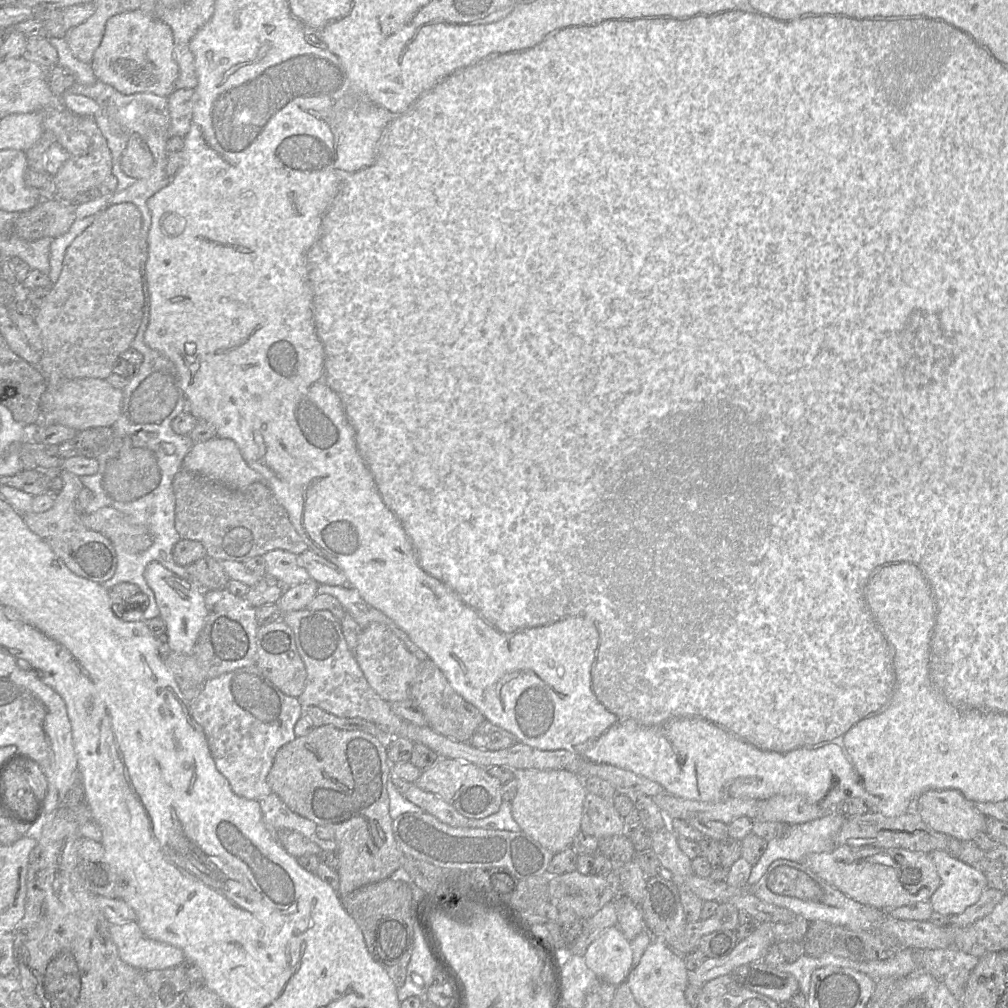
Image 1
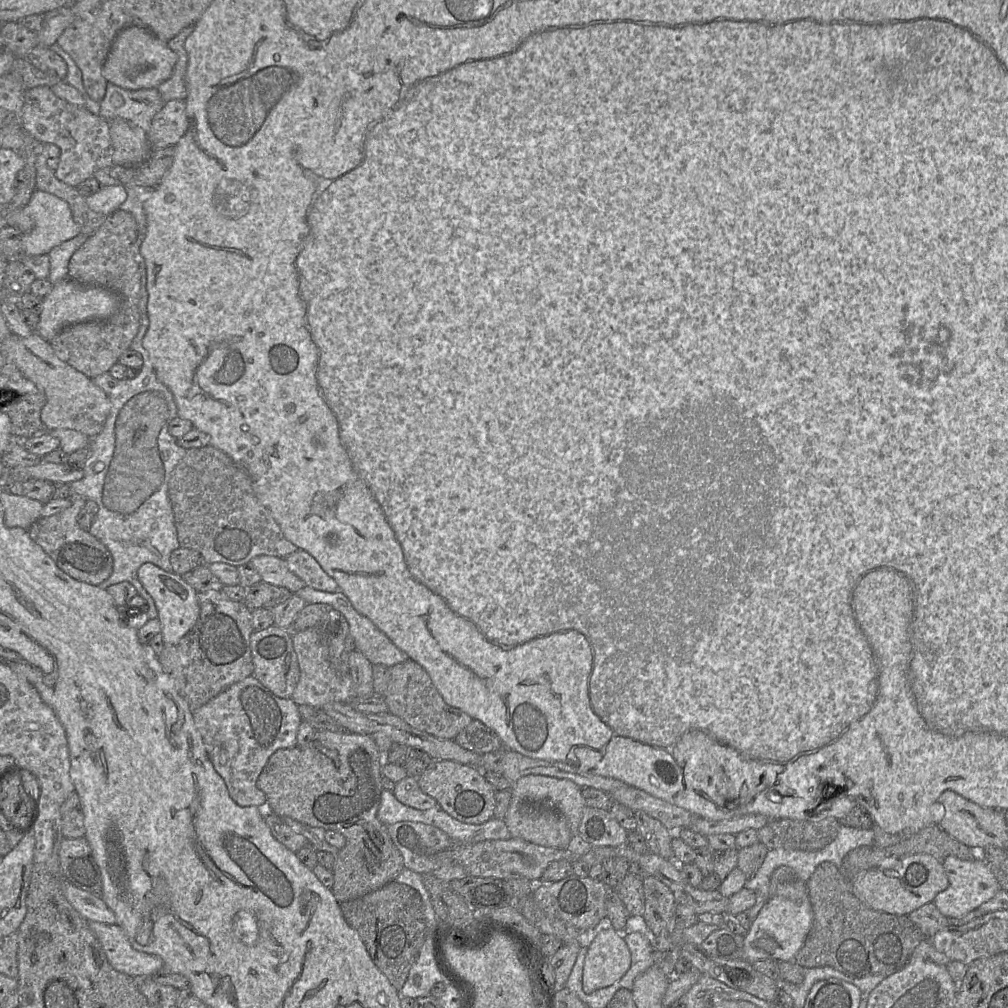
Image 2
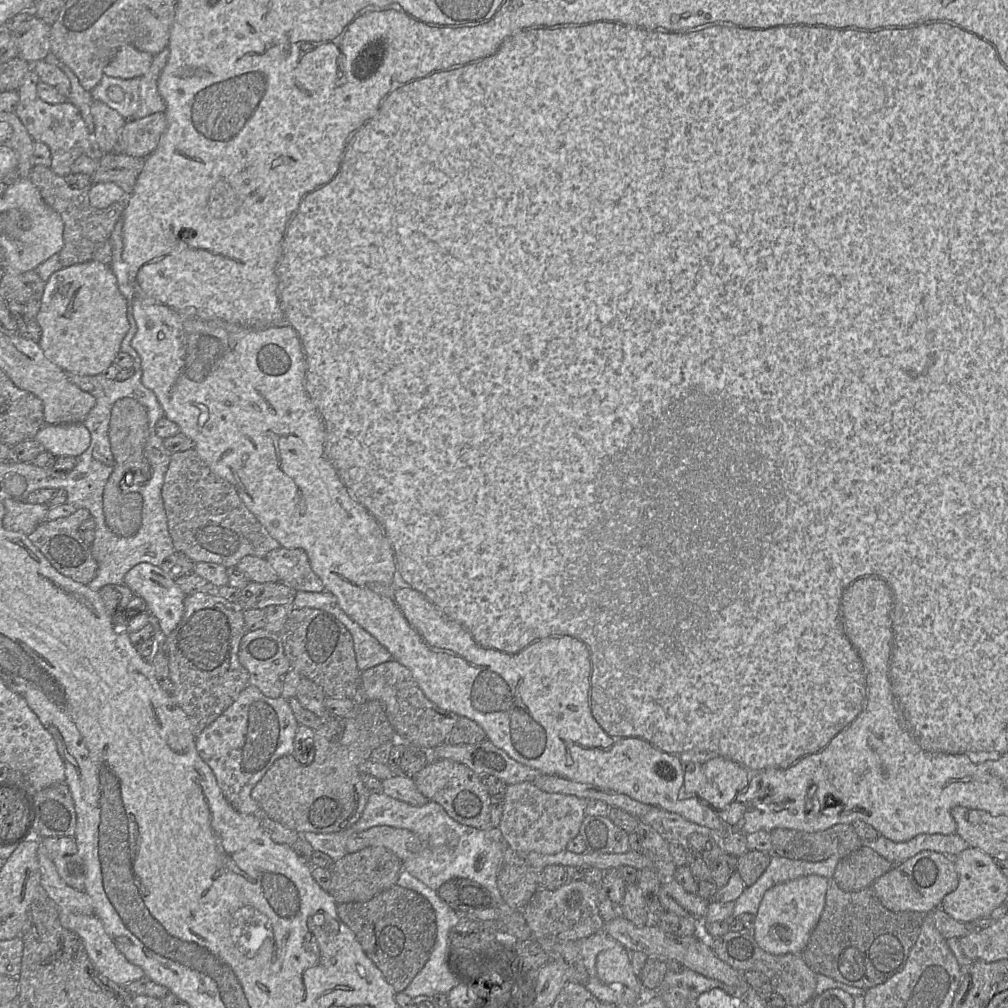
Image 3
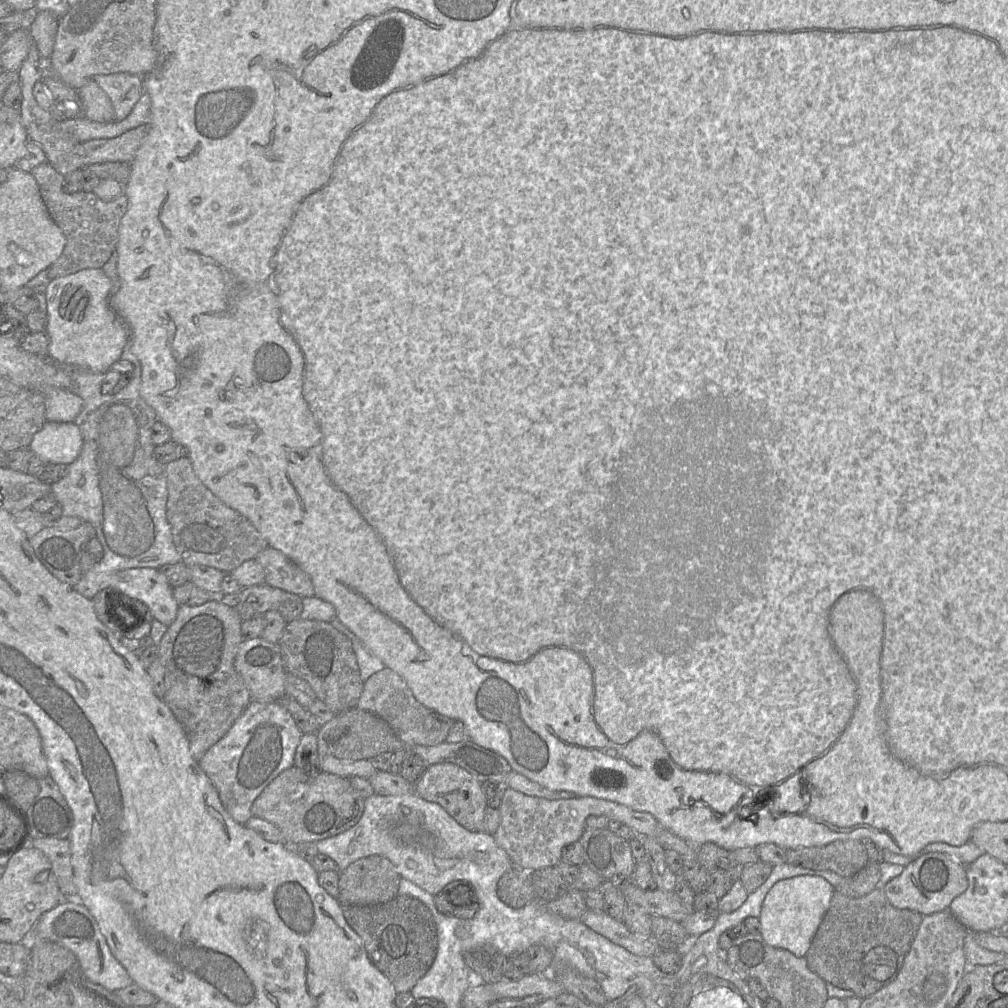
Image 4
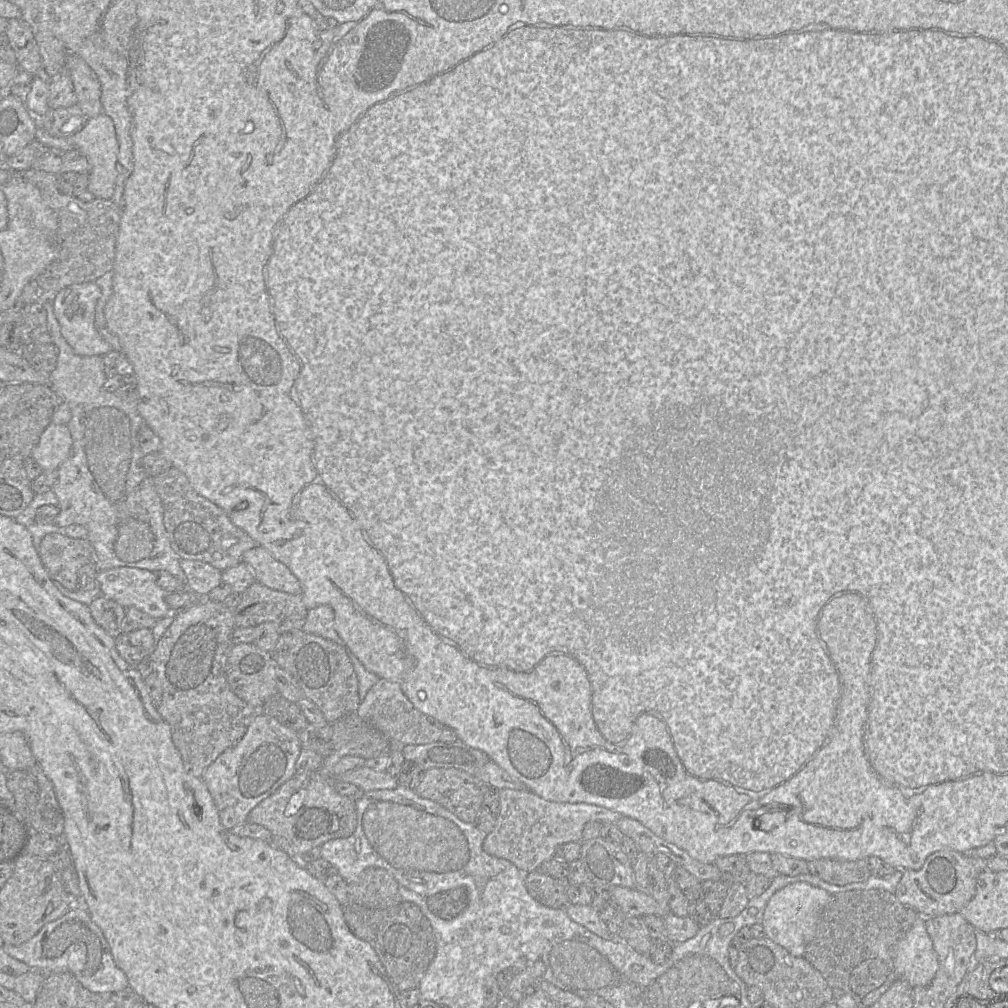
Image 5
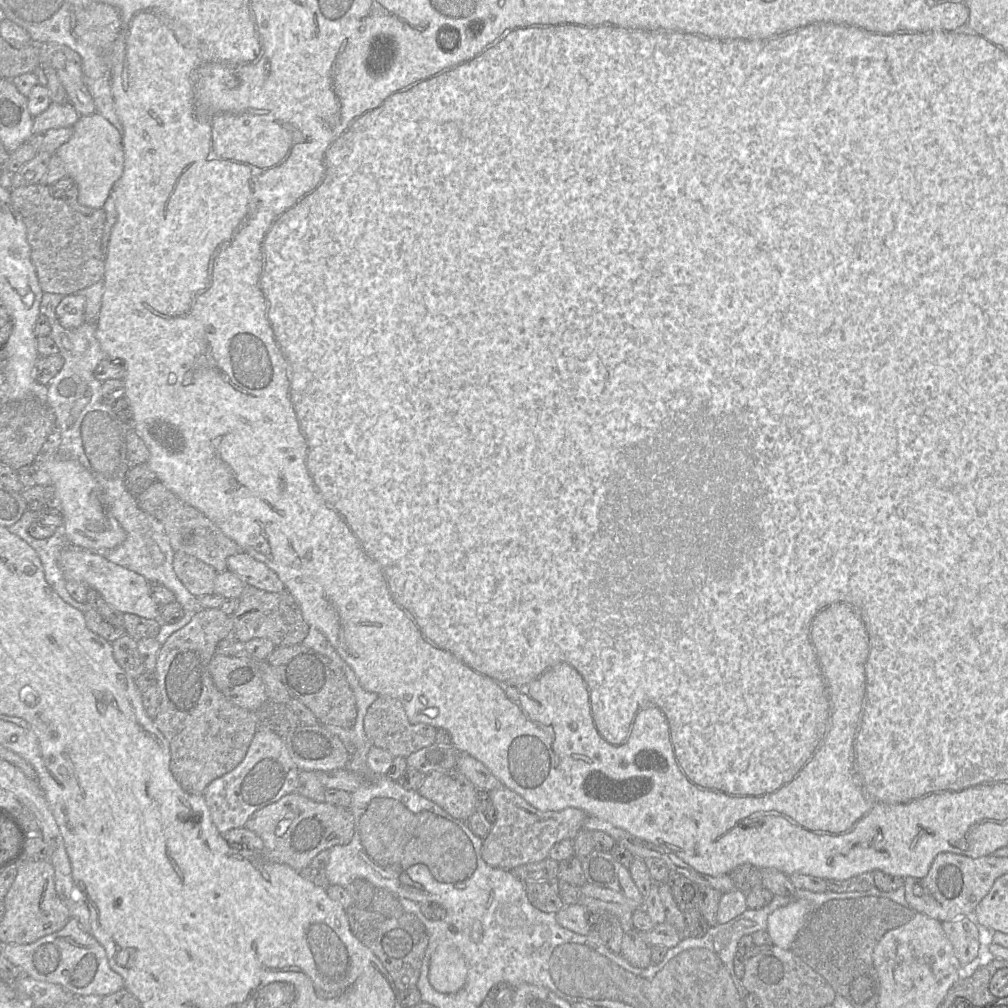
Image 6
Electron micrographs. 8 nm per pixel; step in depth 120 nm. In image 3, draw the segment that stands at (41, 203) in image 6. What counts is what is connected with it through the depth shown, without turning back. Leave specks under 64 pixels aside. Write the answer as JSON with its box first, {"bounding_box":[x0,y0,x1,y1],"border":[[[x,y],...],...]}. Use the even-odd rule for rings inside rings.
{"bounding_box":[29,166,128,268],"border":[[[34,166],[29,179],[39,189],[45,203],[61,216],[64,223],[64,246],[59,253],[62,267],[65,268],[94,260],[96,252],[105,243],[110,242],[115,225],[128,205],[128,196],[124,196],[106,208],[97,209],[90,204],[90,188],[71,188],[65,177],[55,174],[50,167]]]}

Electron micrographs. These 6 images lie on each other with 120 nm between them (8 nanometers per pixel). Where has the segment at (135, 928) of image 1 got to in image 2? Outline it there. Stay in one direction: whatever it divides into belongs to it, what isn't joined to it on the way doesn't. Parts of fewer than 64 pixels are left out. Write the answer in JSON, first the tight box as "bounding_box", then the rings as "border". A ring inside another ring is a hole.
{"bounding_box":[88,921,162,978],"border":[[[88,921],[88,926],[115,970],[133,978],[152,977],[162,971],[162,959],[135,950],[124,930],[117,924]]]}

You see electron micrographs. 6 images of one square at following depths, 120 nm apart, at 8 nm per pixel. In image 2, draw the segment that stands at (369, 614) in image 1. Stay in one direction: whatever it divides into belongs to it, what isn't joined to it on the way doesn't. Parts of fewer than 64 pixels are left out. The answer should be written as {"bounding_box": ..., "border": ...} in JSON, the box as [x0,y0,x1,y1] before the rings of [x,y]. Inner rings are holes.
{"bounding_box":[292,586,409,666],"border":[[[305,586],[292,593],[301,597],[307,604],[325,603],[339,611],[347,620],[354,647],[369,662],[384,666],[395,665],[409,659],[370,619],[360,614],[341,591],[326,592]]]}

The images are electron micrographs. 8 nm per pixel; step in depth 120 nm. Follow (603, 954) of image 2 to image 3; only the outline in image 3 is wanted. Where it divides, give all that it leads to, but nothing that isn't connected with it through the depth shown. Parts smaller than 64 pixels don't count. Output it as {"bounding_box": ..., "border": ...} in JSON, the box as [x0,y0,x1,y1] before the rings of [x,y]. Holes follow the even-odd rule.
{"bounding_box":[596,943,642,993],"border":[[[620,943],[597,955],[596,975],[604,984],[621,983],[635,993],[641,993],[642,984],[633,971],[628,950]]]}

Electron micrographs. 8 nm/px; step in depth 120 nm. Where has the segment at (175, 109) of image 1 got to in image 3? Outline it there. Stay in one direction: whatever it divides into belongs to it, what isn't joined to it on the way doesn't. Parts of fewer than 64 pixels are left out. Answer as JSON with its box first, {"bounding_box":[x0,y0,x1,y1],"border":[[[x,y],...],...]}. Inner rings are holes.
{"bounding_box":[111,112,166,158],"border":[[[164,112],[141,119],[127,120],[121,129],[115,150],[111,153],[146,158],[157,148],[166,127]]]}

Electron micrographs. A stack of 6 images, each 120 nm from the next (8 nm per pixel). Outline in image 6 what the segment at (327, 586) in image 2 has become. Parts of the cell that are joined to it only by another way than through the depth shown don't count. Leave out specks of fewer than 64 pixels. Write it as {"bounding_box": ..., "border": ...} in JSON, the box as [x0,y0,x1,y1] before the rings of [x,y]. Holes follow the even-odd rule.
{"bounding_box":[227,551,285,592],"border":[[[244,551],[228,557],[227,570],[236,574],[249,586],[269,592],[285,590],[285,585],[272,569]]]}

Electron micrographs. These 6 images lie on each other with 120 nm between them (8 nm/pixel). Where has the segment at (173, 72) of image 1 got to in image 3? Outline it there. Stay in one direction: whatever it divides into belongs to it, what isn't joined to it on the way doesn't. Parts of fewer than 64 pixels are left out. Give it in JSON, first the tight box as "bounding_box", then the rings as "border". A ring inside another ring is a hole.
{"bounding_box":[103,45,154,79],"border":[[[132,45],[122,46],[104,68],[103,74],[113,78],[132,79],[142,77],[150,68],[154,56]]]}

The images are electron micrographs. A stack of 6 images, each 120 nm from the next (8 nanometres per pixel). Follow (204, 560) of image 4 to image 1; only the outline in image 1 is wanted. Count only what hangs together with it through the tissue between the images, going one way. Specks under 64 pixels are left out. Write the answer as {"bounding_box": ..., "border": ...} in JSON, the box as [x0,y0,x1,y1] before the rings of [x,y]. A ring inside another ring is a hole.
{"bounding_box":[174,469,308,562],"border":[[[179,469],[174,476],[175,529],[181,539],[200,542],[206,555],[218,561],[245,562],[272,550],[300,555],[308,545],[295,530],[288,513],[265,483],[233,490],[197,473]]]}

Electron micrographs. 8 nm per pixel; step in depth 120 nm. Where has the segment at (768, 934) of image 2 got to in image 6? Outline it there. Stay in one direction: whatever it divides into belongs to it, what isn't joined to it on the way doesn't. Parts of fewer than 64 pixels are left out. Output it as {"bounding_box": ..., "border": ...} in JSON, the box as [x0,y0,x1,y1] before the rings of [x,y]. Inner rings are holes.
{"bounding_box":[766,900,817,950],"border":[[[796,900],[773,911],[768,917],[766,928],[772,944],[790,950],[799,930],[817,907],[807,900]]]}

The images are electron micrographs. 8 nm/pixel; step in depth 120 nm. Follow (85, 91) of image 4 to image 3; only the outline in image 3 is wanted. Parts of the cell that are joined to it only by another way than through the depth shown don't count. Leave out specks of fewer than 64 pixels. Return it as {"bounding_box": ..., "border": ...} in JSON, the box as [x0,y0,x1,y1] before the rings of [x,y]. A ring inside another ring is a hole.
{"bounding_box":[91,100,126,153],"border":[[[96,100],[92,101],[91,113],[95,125],[94,138],[99,150],[103,153],[113,152],[126,120],[114,109]]]}

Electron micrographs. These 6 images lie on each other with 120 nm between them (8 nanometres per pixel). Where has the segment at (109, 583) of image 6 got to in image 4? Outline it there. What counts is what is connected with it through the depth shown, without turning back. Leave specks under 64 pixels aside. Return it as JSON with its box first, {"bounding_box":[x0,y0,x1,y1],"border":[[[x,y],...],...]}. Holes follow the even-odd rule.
{"bounding_box":[110,568,179,626],"border":[[[130,568],[111,577],[110,588],[132,600],[143,602],[153,618],[170,626],[177,615],[179,604],[172,587],[156,568]]]}

